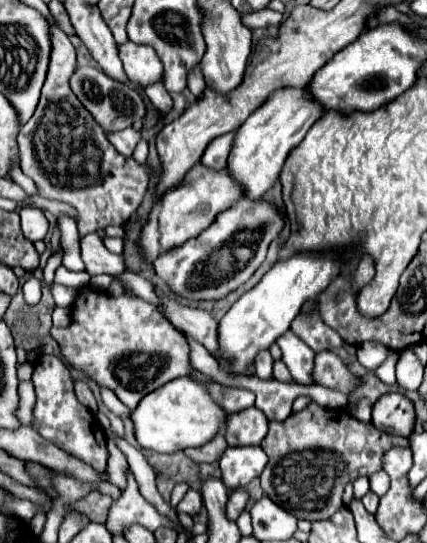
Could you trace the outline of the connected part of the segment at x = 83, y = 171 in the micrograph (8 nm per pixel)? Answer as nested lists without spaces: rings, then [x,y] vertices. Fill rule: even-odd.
[[[50,26],[50,44],[50,66],[38,108],[18,134],[22,172],[36,182],[40,196],[66,202],[78,210],[80,236],[106,226],[124,226],[142,204],[154,170],[118,154],[104,130],[72,94],[68,80],[76,68],[76,50],[68,36]]]

